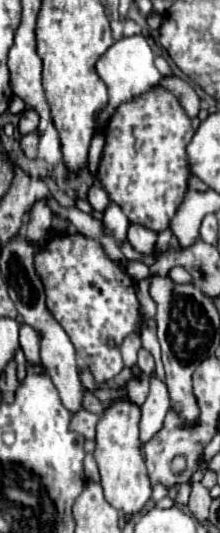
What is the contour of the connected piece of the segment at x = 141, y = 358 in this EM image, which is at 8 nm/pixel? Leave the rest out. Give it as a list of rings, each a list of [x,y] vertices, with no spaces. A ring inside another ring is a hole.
[[[140,348],[140,352],[138,352],[138,368],[140,368],[142,372],[146,372],[146,374],[152,374],[152,372],[154,372],[154,358],[152,358],[152,354],[150,354],[148,350],[144,350],[144,348]]]

